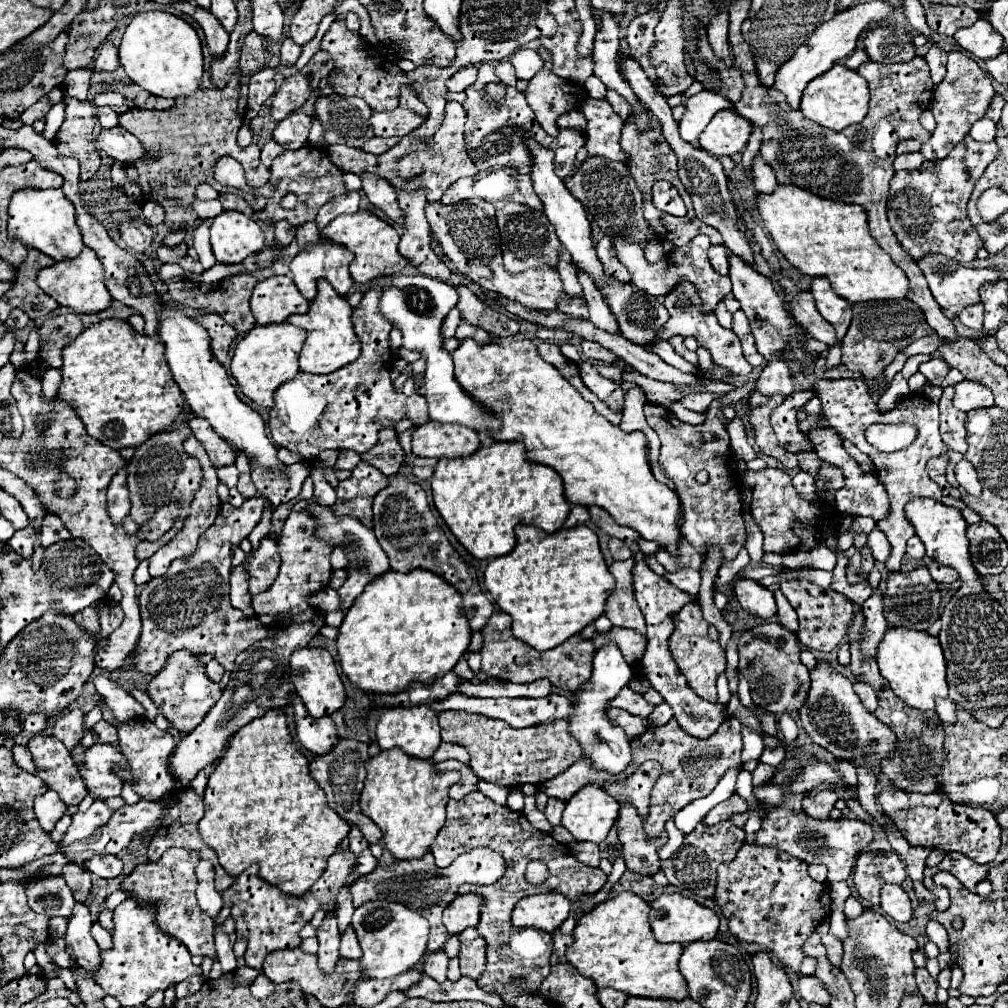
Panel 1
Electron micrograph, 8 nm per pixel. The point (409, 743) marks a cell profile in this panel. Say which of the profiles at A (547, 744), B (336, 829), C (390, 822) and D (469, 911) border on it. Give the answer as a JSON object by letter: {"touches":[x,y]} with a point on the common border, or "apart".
{"A":{"touches":[439,727]},"B":"apart","C":{"touches":[407,753]},"D":"apart"}

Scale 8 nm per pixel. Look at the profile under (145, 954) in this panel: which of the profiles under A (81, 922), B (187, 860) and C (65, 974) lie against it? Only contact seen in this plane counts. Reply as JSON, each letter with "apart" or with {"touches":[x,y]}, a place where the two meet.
{"A":{"touches":[93,969]},"B":{"touches":[159,927]},"C":{"touches":[72,975]}}

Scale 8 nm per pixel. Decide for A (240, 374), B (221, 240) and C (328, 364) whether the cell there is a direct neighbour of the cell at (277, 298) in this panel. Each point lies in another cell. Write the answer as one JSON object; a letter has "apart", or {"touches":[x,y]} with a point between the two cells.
{"A":{"touches":[270,323]},"B":"apart","C":{"touches":[299,313]}}

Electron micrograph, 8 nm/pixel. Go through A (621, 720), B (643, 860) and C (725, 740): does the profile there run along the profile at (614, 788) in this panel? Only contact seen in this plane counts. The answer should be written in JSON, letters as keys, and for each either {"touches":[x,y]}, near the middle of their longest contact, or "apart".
{"A":"apart","B":{"touches":[633,808]},"C":{"touches":[654,782]}}

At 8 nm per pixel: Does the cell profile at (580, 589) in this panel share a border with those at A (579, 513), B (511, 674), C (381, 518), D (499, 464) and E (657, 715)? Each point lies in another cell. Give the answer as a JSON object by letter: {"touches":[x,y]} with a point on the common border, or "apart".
{"A":{"touches":[574,526]},"B":{"touches":[527,643]},"C":{"touches":[491,599]},"D":{"touches":[515,536]},"E":"apart"}

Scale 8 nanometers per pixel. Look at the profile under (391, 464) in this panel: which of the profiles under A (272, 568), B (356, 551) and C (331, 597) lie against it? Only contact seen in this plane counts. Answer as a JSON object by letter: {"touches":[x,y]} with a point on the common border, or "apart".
{"A":"apart","B":"apart","C":"apart"}

